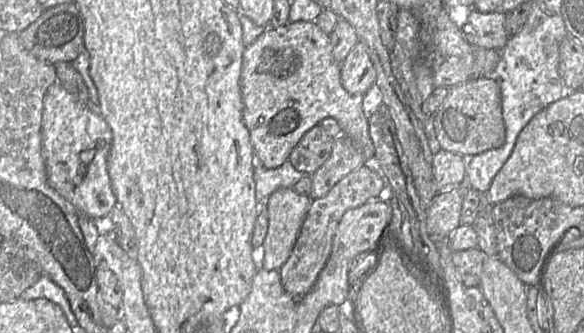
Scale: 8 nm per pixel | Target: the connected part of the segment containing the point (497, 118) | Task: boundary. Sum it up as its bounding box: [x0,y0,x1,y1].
[433,76,506,157]

